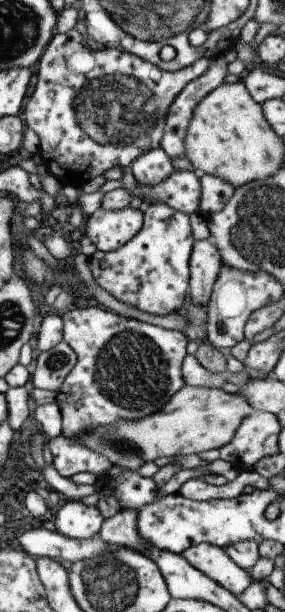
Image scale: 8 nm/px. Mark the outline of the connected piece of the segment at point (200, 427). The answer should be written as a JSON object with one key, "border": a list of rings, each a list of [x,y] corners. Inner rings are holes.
{"border":[[[184,385],[157,413],[141,419],[118,419],[109,425],[89,427],[71,438],[73,443],[102,455],[113,466],[136,471],[157,458],[220,450],[233,439],[238,426],[253,408],[240,396],[219,388]]]}

